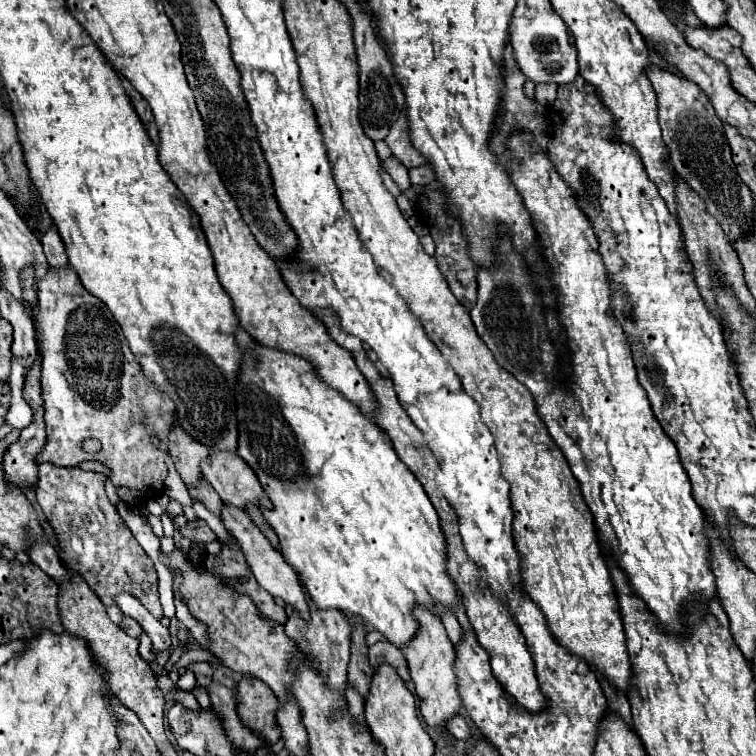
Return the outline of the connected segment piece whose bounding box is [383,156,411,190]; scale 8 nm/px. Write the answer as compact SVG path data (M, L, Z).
M387 158L383 160L383 170L399 184L401 190L407 190L411 188L411 182L409 182L409 176L407 176L407 168L397 160L397 158Z

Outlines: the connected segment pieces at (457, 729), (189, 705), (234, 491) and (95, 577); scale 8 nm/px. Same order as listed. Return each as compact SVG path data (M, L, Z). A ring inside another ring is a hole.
M459 714L449 722L449 732L451 732L457 740L471 740L471 738L473 738L471 726L469 726L467 720L465 720L463 716L459 716Z
M175 690L175 700L179 702L179 704L183 704L187 710L191 710L191 712L199 712L201 710L201 706L199 706L199 702L195 700L195 696L191 694L191 692L185 692L185 690Z
M211 452L209 460L201 462L203 478L215 488L225 504L233 504L241 510L251 502L259 508L273 508L255 472L239 456L221 456Z
M39 464L39 480L35 486L37 502L57 532L63 562L85 578L89 588L97 592L105 606L115 604L115 594L129 592L137 596L155 618L163 618L157 596L155 566L121 520L117 508L109 502L105 478L105 474L83 472L79 468ZM103 590L107 594L103 594Z

